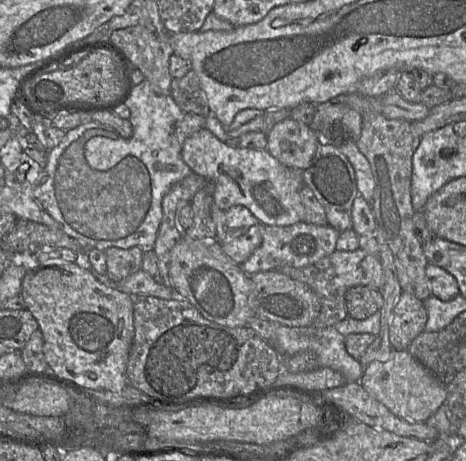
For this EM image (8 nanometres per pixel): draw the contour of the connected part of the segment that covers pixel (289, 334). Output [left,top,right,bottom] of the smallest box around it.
[276,324,363,382]

